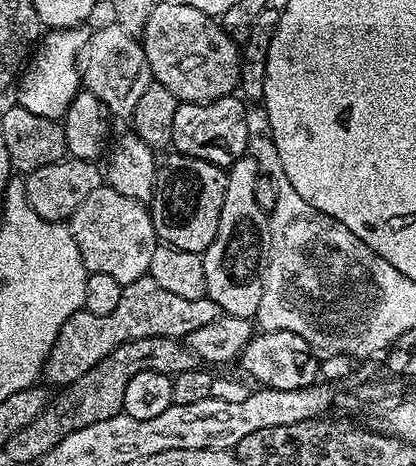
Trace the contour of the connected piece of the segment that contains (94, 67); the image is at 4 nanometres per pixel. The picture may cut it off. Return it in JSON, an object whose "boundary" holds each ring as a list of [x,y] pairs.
{"boundary":[[[116,23],[91,32],[78,59],[80,81],[84,89],[96,95],[115,118],[129,118],[136,111],[136,102],[152,84],[148,59],[142,50],[141,40],[135,34],[124,31]]]}

